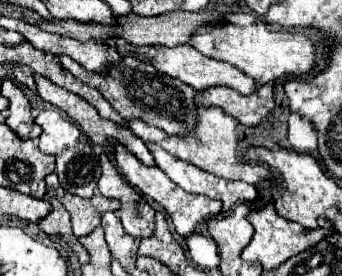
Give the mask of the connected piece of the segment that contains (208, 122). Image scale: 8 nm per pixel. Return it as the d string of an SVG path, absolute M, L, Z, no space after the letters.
M199 108L199 120L197 120L197 128L187 134L185 138L181 136L169 136L165 132L161 132L155 126L149 126L141 120L131 120L129 126L131 130L143 140L143 142L155 142L161 148L165 148L169 154L177 156L183 162L189 162L213 176L221 176L227 180L243 180L249 184L259 184L259 180L275 180L271 170L267 166L261 166L257 162L249 162L241 158L239 152L239 134L237 134L237 120L223 114L223 110L219 108Z

